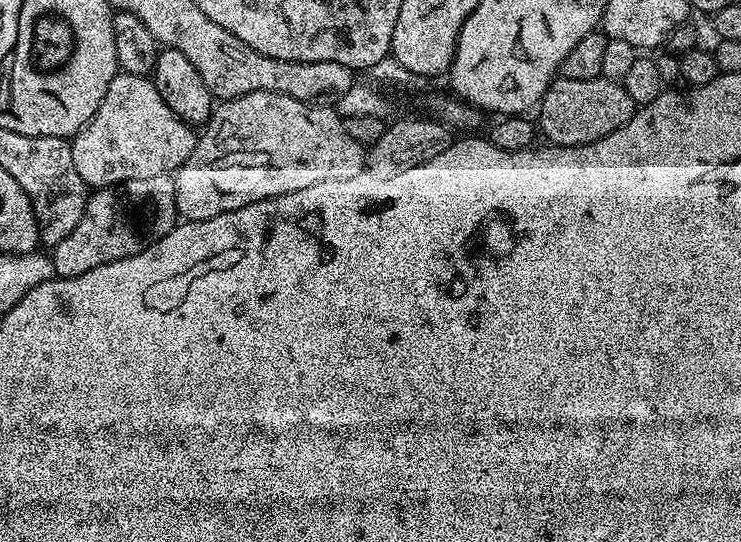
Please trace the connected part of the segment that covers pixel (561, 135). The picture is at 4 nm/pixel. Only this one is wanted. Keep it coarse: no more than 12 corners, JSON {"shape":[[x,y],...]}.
{"shape":[[557,78],[540,99],[538,132],[577,148],[636,113],[623,83]]}

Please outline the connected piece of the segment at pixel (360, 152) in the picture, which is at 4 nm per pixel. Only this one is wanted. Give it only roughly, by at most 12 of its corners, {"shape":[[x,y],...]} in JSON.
{"shape":[[219,101],[174,173],[185,221],[366,171],[335,107]]}

